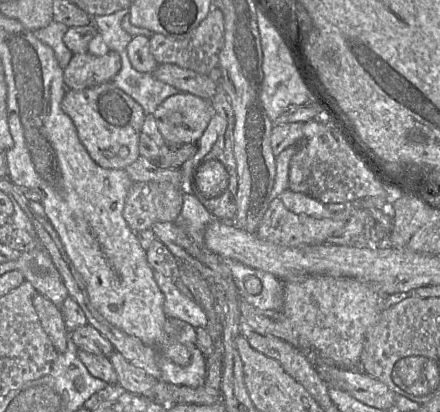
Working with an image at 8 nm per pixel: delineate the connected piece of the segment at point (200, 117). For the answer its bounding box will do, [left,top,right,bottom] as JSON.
[153,92,213,146]

